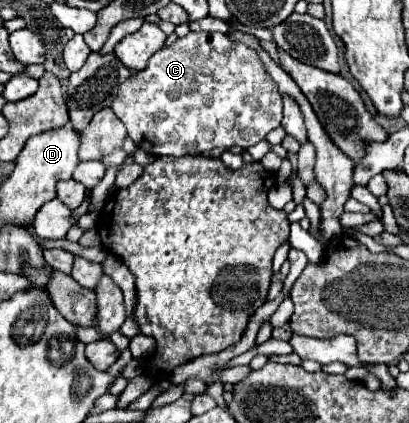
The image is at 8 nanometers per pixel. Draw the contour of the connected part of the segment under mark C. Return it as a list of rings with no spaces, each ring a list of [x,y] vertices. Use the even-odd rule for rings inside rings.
[[[200,31],[188,33],[170,47],[162,47],[154,53],[144,71],[132,73],[128,81],[120,85],[112,111],[126,125],[136,147],[148,155],[208,155],[216,147],[228,149],[236,145],[246,149],[280,127],[282,95],[254,49],[224,33]]]

